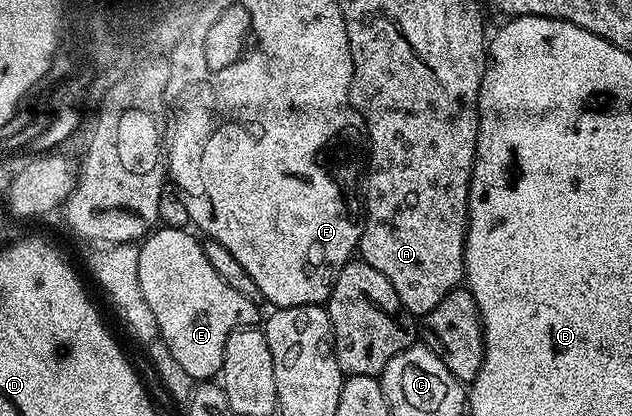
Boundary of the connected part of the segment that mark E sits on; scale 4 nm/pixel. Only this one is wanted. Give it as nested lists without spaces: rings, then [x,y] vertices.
[[[155,227],[138,248],[138,273],[140,294],[144,294],[144,302],[152,306],[159,337],[167,344],[173,358],[180,362],[181,369],[194,382],[213,381],[222,371],[224,346],[228,338],[237,328],[248,328],[259,323],[259,305],[248,302],[244,294],[232,290],[232,286],[228,286],[228,282],[224,282],[224,278],[220,278],[220,274],[212,270],[208,258],[204,258],[202,240],[186,228]]]

